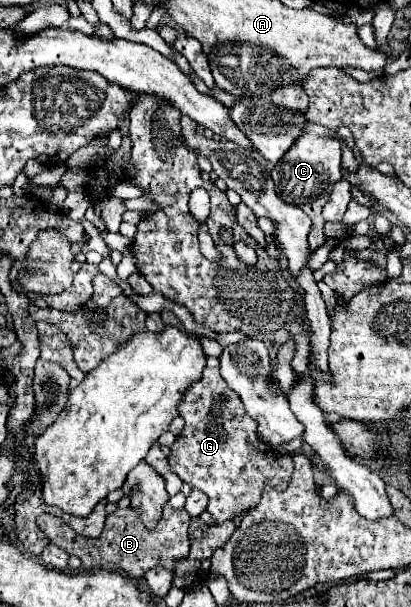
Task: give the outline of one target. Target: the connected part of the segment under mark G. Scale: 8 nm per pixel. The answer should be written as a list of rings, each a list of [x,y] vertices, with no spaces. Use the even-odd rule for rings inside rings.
[[[204,369],[204,377],[184,395],[180,415],[184,419],[184,431],[170,447],[168,465],[182,481],[208,495],[208,511],[216,523],[234,519],[256,507],[266,485],[274,485],[274,489],[288,487],[294,461],[278,455],[258,439],[256,421],[246,413],[240,397],[222,381],[218,369]]]

